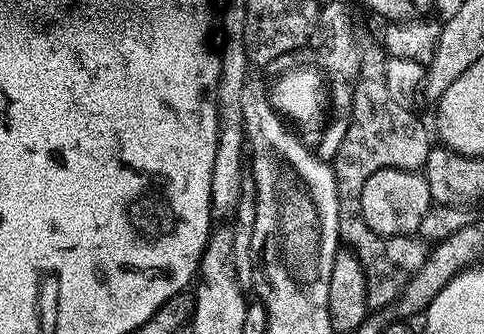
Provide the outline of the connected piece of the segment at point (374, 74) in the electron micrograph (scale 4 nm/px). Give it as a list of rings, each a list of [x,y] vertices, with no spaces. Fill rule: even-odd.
[[[383,47],[364,50],[359,53],[361,70],[353,91],[352,121],[334,159],[340,203],[338,226],[341,245],[356,256],[364,271],[369,309],[384,310],[387,304],[388,307],[395,305],[410,278],[418,274],[424,264],[426,248],[420,242],[389,242],[385,237],[374,234],[374,230],[370,230],[362,218],[362,186],[366,186],[366,178],[370,178],[370,174],[383,168],[397,168],[407,172],[423,169],[430,141],[423,122],[415,116],[417,113],[394,102],[394,94],[390,94],[390,86],[386,86],[389,57]]]

